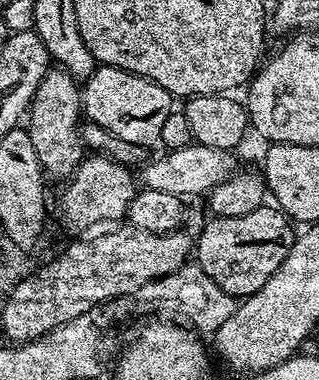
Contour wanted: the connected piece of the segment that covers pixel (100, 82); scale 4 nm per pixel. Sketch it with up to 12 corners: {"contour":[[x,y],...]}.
{"contour":[[120,68],[82,84],[83,115],[123,142],[155,145],[174,98]]}

